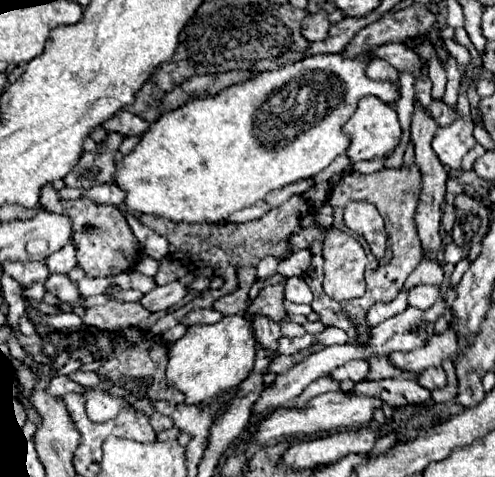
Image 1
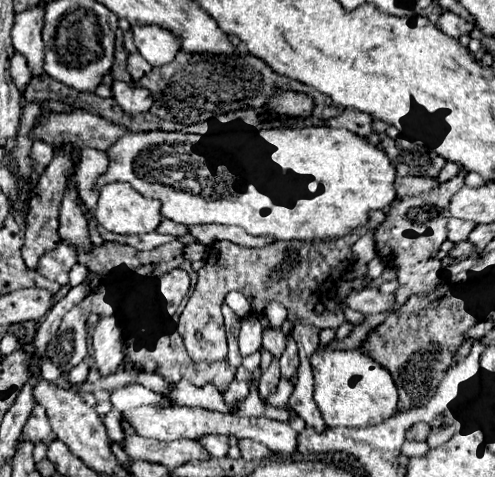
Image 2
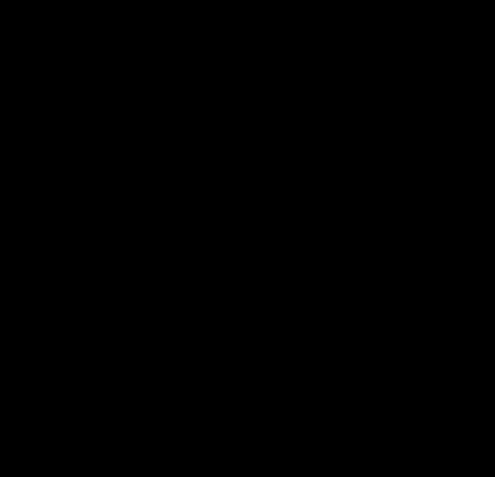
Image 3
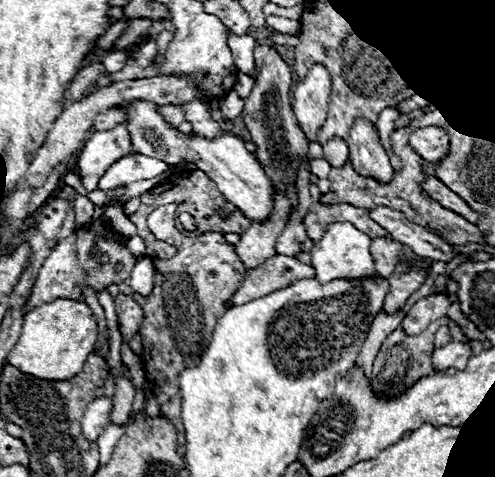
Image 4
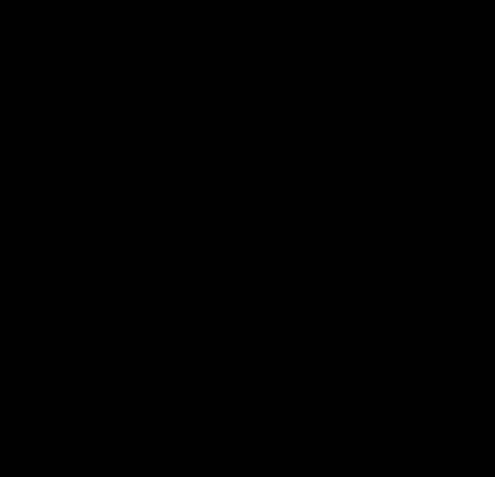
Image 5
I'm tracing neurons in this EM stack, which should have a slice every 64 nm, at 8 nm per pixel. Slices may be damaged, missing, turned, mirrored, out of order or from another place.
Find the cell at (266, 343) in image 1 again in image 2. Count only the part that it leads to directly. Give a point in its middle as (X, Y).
(289, 361)

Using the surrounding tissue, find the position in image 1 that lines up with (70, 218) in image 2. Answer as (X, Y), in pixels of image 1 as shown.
(420, 107)

